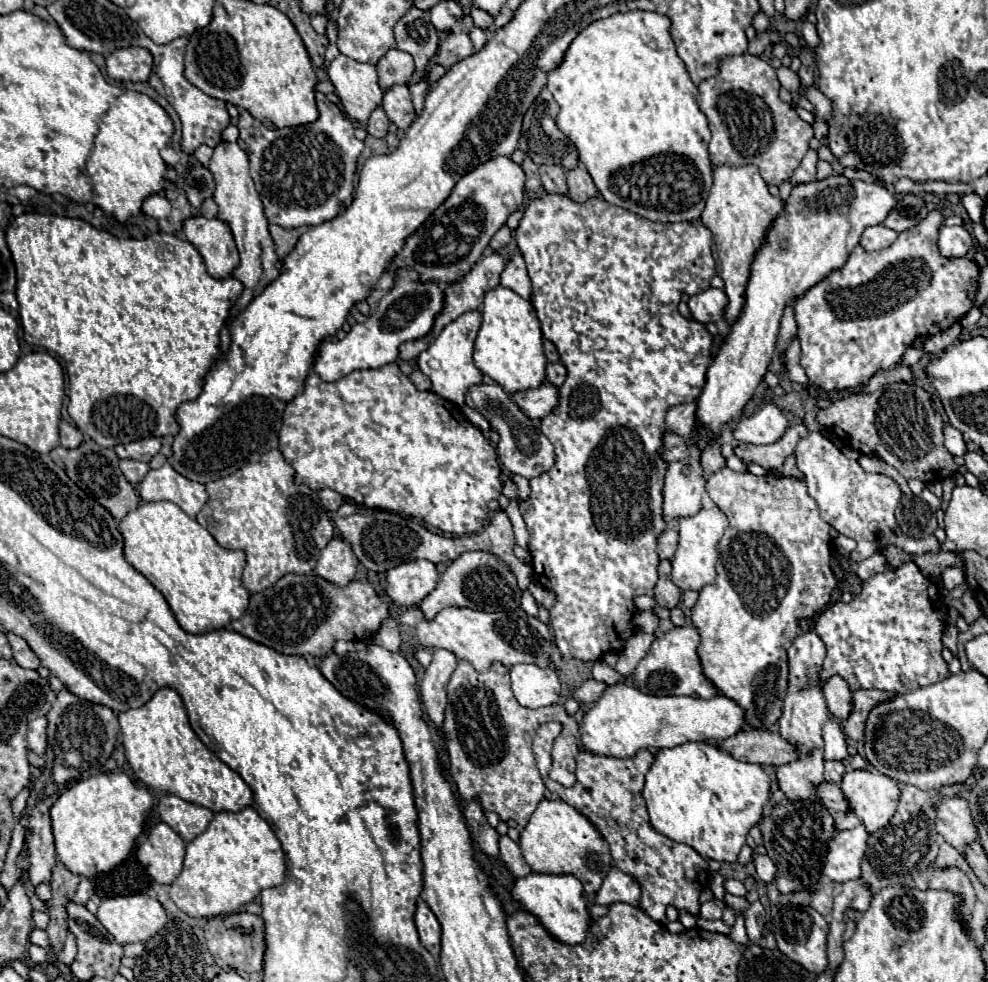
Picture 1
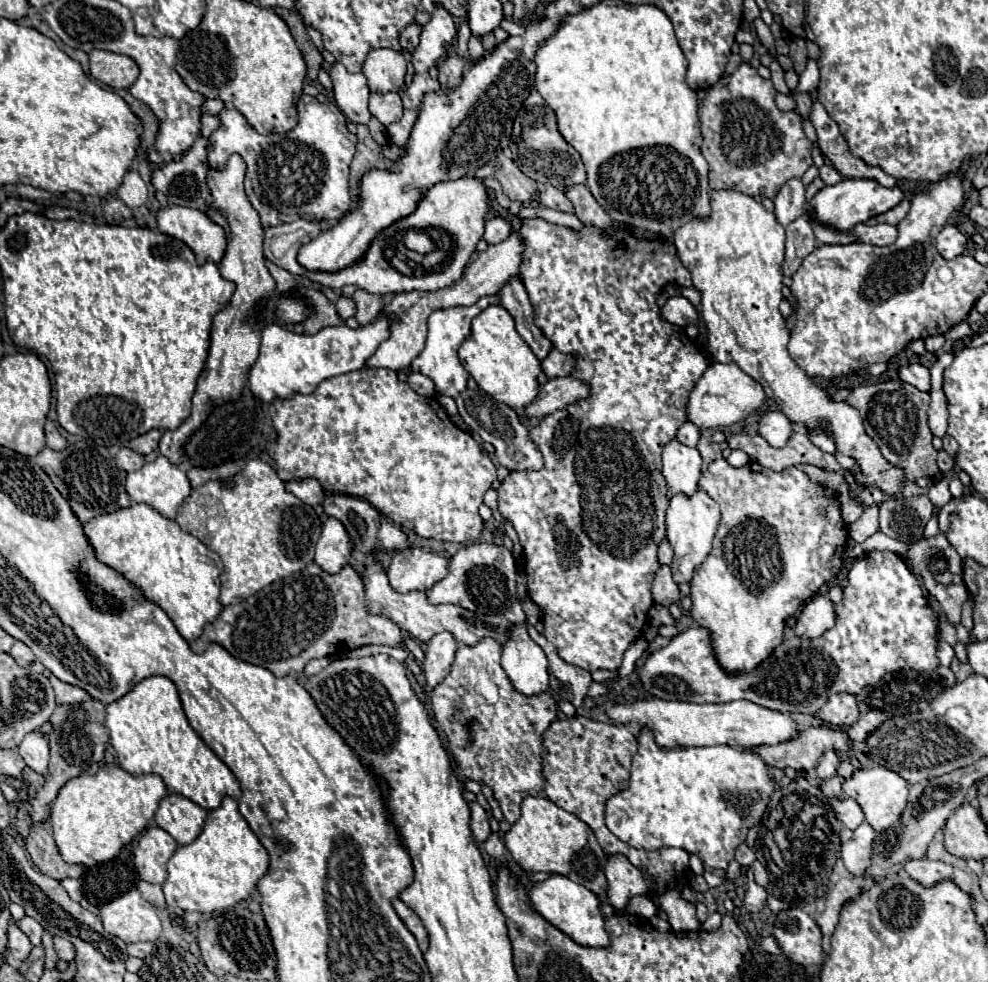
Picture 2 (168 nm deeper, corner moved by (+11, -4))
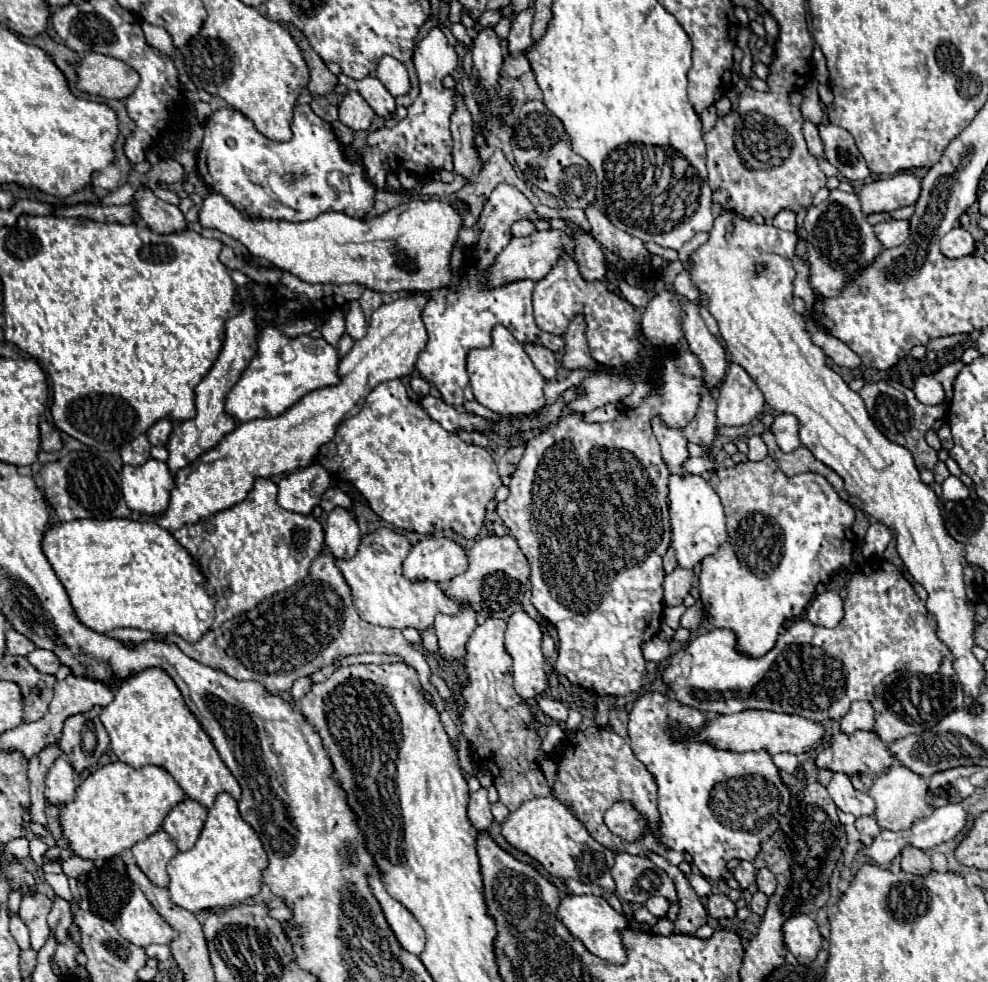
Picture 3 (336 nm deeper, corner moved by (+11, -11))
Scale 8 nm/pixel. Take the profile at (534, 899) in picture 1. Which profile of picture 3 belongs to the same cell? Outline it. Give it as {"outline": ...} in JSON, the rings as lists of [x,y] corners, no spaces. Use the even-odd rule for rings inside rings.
{"outline":[[[567,894],[565,898],[561,898],[559,902],[559,908],[557,908],[557,918],[569,928],[569,932],[579,938],[585,948],[611,962],[611,964],[625,964],[625,948],[621,944],[621,930],[627,928],[627,920],[625,916],[617,914],[609,902],[603,898],[603,896],[593,896],[593,894],[581,894],[581,896],[575,896],[575,894]]]}

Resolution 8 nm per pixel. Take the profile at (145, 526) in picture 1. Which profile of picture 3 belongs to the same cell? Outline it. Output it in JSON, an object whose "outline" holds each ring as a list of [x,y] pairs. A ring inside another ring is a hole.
{"outline":[[[87,518],[65,522],[45,532],[43,552],[65,586],[79,622],[95,632],[105,634],[115,628],[139,628],[161,636],[175,632],[185,642],[195,644],[213,624],[217,598],[207,592],[207,580],[201,566],[189,556],[189,552],[185,552],[185,548],[181,548],[169,530],[153,520]]]}

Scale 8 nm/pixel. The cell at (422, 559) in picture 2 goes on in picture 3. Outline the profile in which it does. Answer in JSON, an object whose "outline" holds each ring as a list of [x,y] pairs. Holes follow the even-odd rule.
{"outline":[[[435,536],[421,538],[403,560],[403,576],[407,580],[433,580],[435,584],[445,584],[465,570],[465,550],[447,538]]]}

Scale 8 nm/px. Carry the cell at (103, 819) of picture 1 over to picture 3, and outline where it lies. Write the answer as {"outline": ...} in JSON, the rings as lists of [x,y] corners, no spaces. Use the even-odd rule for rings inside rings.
{"outline":[[[111,762],[77,786],[75,798],[61,806],[59,824],[75,856],[93,862],[109,860],[155,834],[167,812],[183,798],[183,790],[163,768],[143,766],[133,770],[123,762]]]}

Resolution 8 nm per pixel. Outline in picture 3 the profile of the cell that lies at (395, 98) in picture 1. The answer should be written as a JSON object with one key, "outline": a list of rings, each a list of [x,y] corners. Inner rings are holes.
{"outline":[[[339,74],[339,82],[347,84],[349,90],[357,90],[367,100],[367,104],[373,108],[377,116],[385,120],[391,120],[395,116],[395,98],[385,90],[385,86],[377,78],[367,76],[363,80],[351,80]]]}

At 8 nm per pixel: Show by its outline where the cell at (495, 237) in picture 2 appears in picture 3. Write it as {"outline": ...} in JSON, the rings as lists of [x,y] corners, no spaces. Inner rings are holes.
{"outline":[[[517,220],[517,222],[511,226],[511,234],[513,234],[513,236],[529,236],[533,230],[535,230],[535,226],[533,226],[529,220]]]}

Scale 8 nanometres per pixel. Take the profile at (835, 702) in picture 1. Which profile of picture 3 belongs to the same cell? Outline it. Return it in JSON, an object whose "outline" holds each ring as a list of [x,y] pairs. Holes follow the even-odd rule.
{"outline":[[[853,702],[849,712],[841,718],[841,732],[871,730],[875,724],[875,712],[869,702]]]}

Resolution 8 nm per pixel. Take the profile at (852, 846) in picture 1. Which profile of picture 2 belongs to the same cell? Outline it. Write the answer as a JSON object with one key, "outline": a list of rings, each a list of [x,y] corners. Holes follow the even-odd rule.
{"outline":[[[865,823],[865,825],[861,825],[861,829],[857,829],[853,833],[851,841],[843,843],[843,847],[841,847],[841,859],[843,859],[845,867],[853,875],[861,875],[871,865],[873,841],[877,837],[879,837],[879,833],[873,831],[873,827],[869,823]]]}

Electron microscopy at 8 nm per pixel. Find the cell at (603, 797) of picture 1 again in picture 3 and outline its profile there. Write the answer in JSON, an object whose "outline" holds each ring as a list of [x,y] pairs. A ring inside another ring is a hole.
{"outline":[[[591,726],[585,730],[577,730],[575,734],[571,734],[565,740],[561,760],[559,760],[557,780],[553,786],[553,796],[557,800],[561,800],[571,810],[571,814],[587,828],[587,832],[599,844],[609,848],[613,854],[629,852],[633,856],[647,858],[651,852],[657,852],[673,866],[679,866],[683,860],[687,860],[687,856],[683,852],[673,852],[673,850],[665,850],[663,846],[659,846],[657,840],[648,832],[649,829],[655,829],[661,824],[659,814],[657,814],[657,784],[655,784],[653,776],[647,772],[647,768],[635,758],[633,750],[629,746],[629,740],[621,738],[613,730]],[[617,800],[629,800],[647,820],[643,838],[635,844],[629,844],[629,842],[613,836],[603,822],[603,814]]]}

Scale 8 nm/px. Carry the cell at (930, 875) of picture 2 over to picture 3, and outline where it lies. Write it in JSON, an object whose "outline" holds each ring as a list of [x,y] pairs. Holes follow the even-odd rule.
{"outline":[[[905,848],[901,852],[901,870],[915,876],[927,876],[929,872],[933,872],[933,862],[923,850]]]}

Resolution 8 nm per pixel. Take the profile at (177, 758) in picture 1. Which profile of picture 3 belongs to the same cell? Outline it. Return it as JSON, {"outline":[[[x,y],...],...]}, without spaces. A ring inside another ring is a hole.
{"outline":[[[149,668],[121,682],[115,698],[101,712],[101,722],[109,734],[113,754],[131,768],[147,764],[161,766],[181,786],[187,798],[205,808],[213,808],[221,792],[241,798],[241,788],[229,768],[221,762],[209,736],[203,732],[195,716],[187,710],[183,696],[171,676],[161,668]]]}

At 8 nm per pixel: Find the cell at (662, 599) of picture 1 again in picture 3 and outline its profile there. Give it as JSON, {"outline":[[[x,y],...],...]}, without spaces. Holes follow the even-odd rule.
{"outline":[[[675,568],[671,574],[667,574],[665,582],[663,582],[665,606],[679,606],[679,604],[683,604],[683,598],[691,590],[691,580],[693,580],[693,570]]]}

